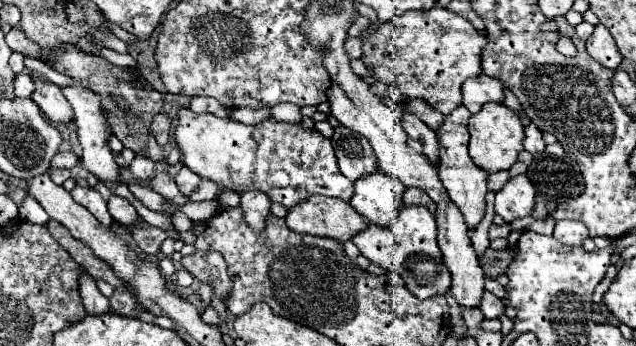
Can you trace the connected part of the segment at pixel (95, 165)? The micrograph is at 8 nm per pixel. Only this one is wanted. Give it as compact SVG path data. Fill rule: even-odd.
M74 79L72 87L64 87L62 91L64 91L66 99L70 101L70 105L74 109L74 115L76 115L76 123L74 125L76 125L76 131L78 131L78 139L82 143L82 159L80 159L82 167L86 171L94 173L100 181L118 181L118 177L120 177L118 165L116 165L116 161L112 157L112 151L110 151L110 147L106 143L106 139L112 135L112 131L106 125L106 113L102 111L100 97L96 93L84 89L82 83L76 81L76 79Z

